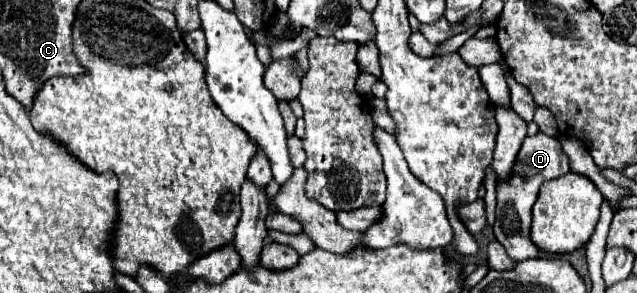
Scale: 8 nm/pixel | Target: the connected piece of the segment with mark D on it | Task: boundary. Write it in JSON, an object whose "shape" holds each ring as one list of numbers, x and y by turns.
{"shape":[[535,134,535,136,525,136,519,154,515,158,515,168,511,170,511,176,507,180,497,180,497,218,493,224,493,234,495,238,505,246,507,254,521,262,527,258,537,258,539,250,535,244,531,244,529,238,529,226,531,226,531,208,537,200,541,182,559,178,569,172,569,158,561,150,561,144,557,138,545,136,545,134]]}

